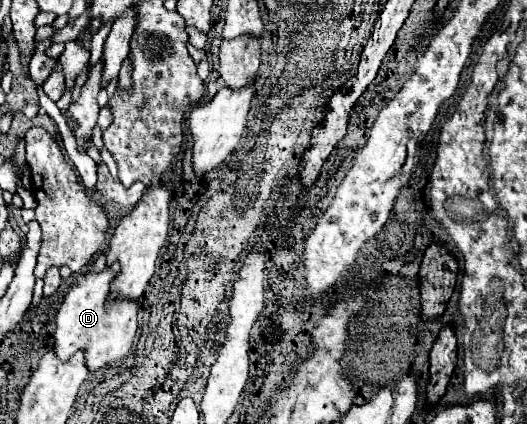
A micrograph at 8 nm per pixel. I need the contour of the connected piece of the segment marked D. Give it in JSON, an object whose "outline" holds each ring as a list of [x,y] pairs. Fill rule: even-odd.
{"outline":[[[119,264],[107,266],[101,272],[89,270],[65,296],[57,312],[55,330],[55,354],[61,360],[67,360],[77,350],[85,350],[87,366],[95,372],[113,360],[121,360],[129,352],[137,330],[139,304],[123,298],[109,298],[109,282],[113,282],[117,274]]]}

